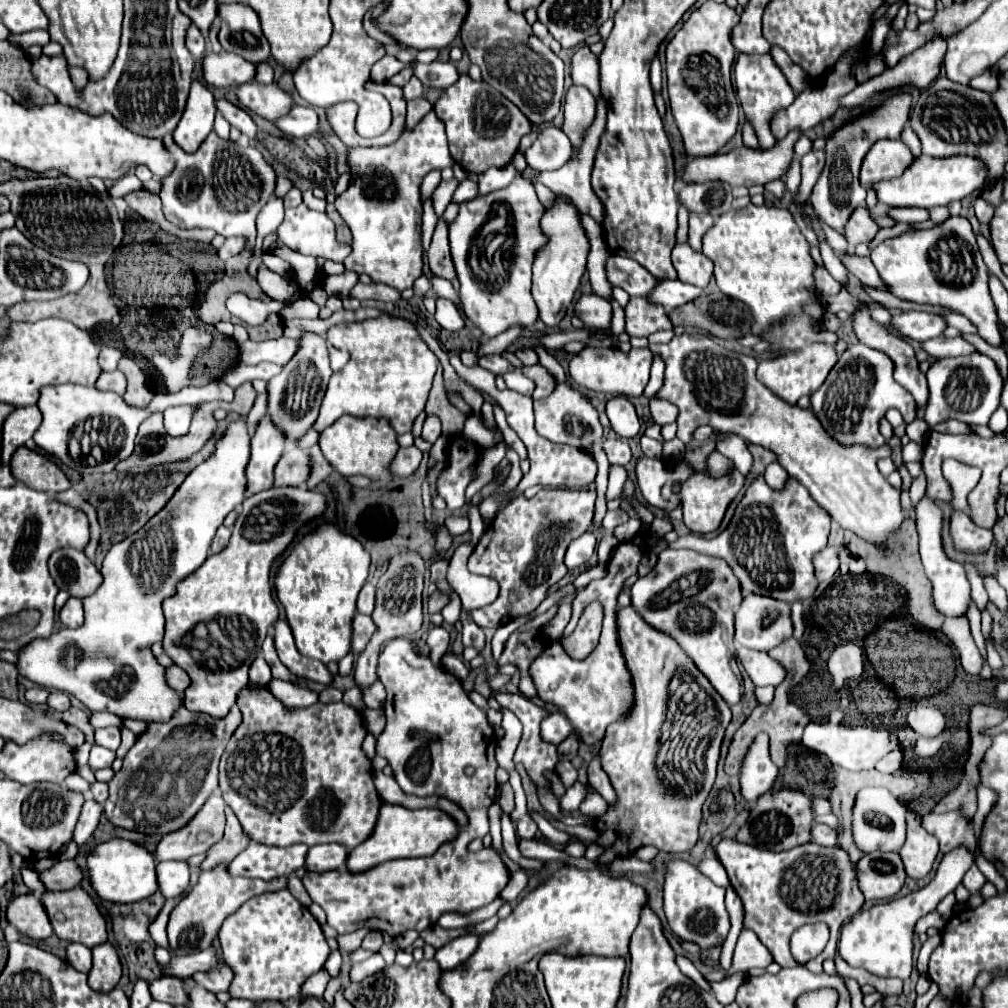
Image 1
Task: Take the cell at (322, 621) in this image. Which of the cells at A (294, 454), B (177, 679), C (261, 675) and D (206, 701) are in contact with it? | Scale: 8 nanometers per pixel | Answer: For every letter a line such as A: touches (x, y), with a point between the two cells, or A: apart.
A: apart
B: apart
C: apart
D: touches (274, 596)

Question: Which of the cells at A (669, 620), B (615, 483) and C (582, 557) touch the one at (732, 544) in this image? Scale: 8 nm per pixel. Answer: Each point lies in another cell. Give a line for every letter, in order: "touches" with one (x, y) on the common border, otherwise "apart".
A: touches (713, 556)
B: apart
C: apart

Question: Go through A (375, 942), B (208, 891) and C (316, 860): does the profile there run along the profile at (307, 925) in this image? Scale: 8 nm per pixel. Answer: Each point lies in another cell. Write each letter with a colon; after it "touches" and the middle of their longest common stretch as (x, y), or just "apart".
A: apart
B: touches (243, 903)
C: apart

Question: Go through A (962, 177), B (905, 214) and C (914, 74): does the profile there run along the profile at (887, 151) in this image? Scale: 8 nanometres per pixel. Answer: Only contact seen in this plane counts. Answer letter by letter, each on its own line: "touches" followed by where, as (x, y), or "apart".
A: touches (895, 177)
B: apart
C: apart

